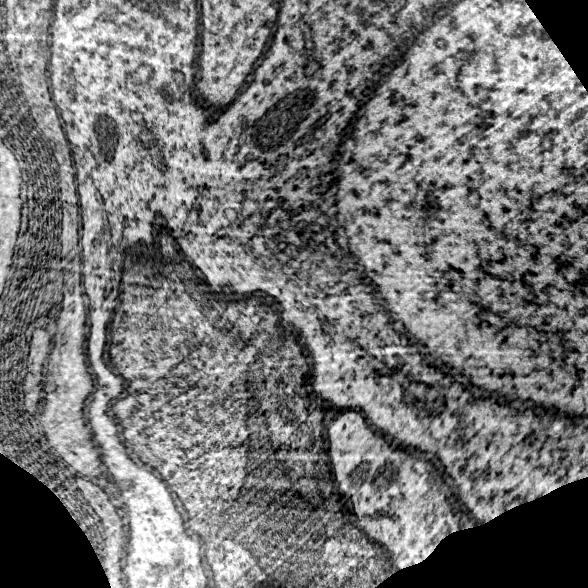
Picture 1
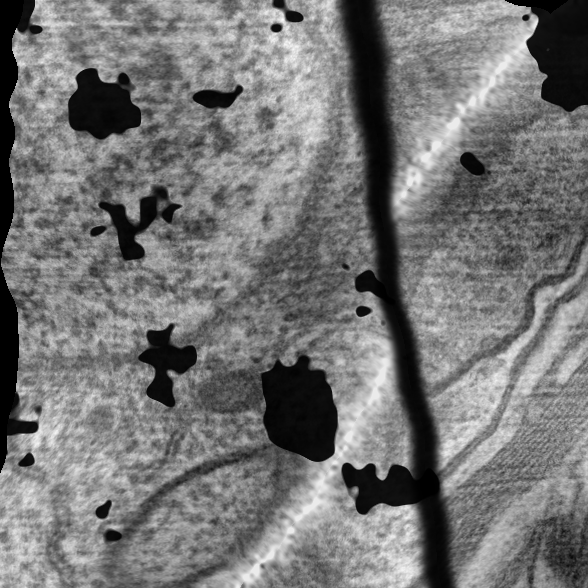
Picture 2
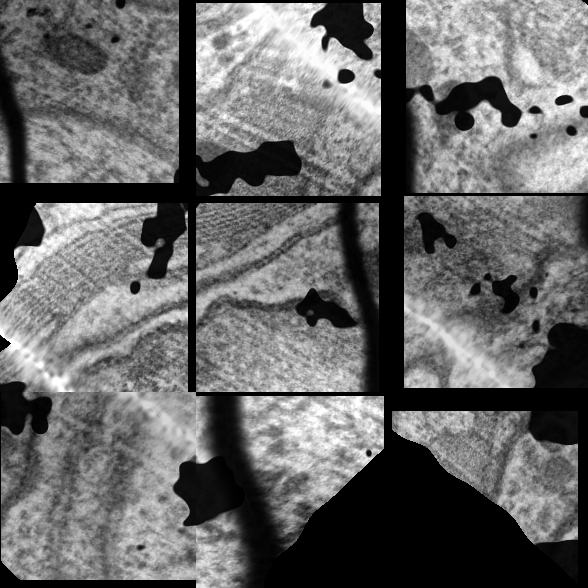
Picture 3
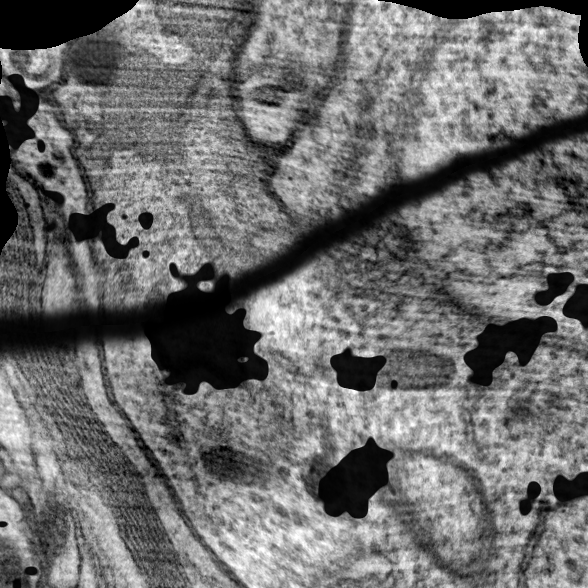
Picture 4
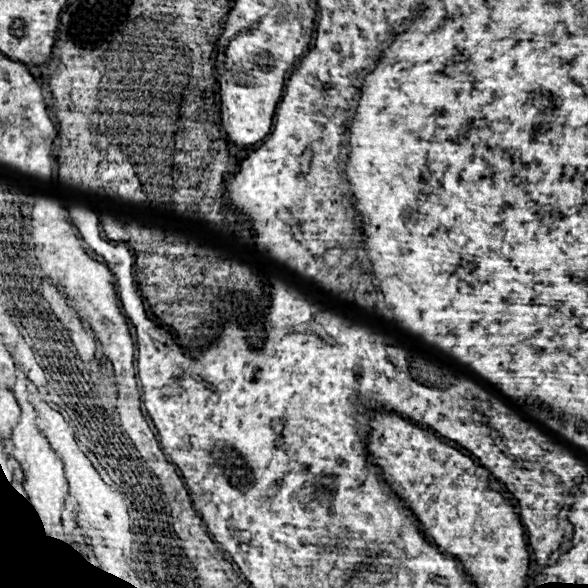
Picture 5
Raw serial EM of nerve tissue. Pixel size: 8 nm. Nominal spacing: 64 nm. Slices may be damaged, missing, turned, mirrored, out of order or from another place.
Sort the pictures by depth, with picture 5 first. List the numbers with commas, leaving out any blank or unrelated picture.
5, 1, 2, 4, 3

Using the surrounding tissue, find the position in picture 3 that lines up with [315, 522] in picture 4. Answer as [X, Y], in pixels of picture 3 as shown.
[470, 63]

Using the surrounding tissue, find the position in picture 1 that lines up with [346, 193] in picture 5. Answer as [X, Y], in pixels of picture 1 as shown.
[378, 315]

